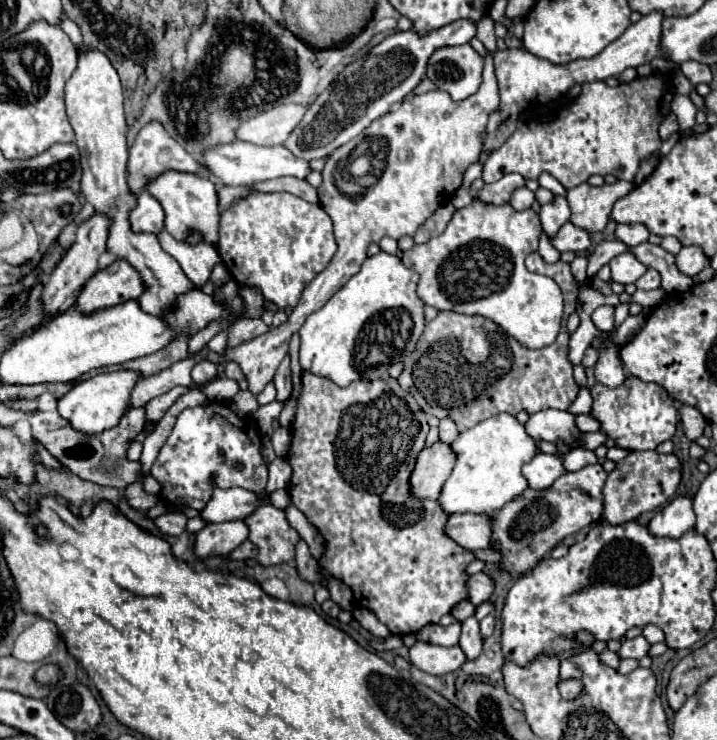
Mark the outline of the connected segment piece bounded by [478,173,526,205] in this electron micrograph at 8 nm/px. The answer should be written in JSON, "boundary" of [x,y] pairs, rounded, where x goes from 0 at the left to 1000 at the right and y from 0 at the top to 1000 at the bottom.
{"boundary":[[[709,234],[706,239],[700,239],[697,245],[692,247],[683,247],[683,250],[675,250],[675,255],[667,261],[667,266],[678,274],[689,274],[689,277],[700,277],[700,274],[709,274],[711,264],[717,255],[729,253],[734,250],[734,242],[722,234]]]}

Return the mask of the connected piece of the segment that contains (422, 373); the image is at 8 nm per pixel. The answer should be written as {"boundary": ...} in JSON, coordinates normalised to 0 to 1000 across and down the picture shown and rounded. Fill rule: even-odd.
{"boundary":[[[750,339],[739,342],[734,350],[739,350],[742,369],[770,374],[789,401],[787,436],[770,466],[736,472],[678,428],[614,420],[605,434],[594,436],[577,477],[563,485],[563,501],[555,509],[561,526],[577,534],[594,561],[633,566],[642,585],[695,558],[720,561],[728,553],[748,558],[764,550],[792,553],[806,534],[809,523],[798,509],[801,493],[792,485],[795,450],[789,445],[789,431],[803,420],[809,385],[789,353],[762,355]]]}

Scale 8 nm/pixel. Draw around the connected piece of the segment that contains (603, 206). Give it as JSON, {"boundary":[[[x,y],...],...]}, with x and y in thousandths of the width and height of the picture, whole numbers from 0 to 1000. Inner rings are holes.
{"boundary":[[[859,245],[856,250],[840,250],[826,253],[820,247],[812,247],[792,258],[789,269],[798,282],[795,299],[817,312],[840,312],[848,301],[851,282],[862,266],[870,266],[879,261],[884,250],[879,245]]]}

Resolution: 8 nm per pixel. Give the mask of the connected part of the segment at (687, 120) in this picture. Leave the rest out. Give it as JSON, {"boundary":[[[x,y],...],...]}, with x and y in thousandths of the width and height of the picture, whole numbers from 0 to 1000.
{"boundary":[[[943,128],[937,136],[937,150],[946,158],[946,166],[951,172],[951,177],[960,177],[962,172],[971,169],[971,145],[965,136],[960,136],[960,128]]]}

